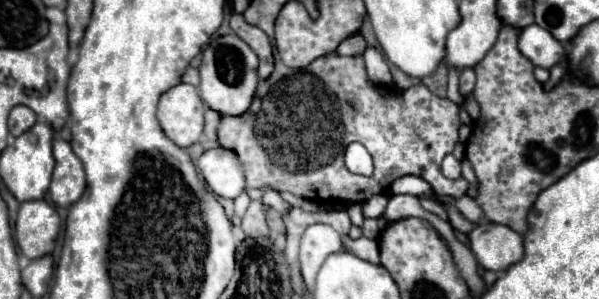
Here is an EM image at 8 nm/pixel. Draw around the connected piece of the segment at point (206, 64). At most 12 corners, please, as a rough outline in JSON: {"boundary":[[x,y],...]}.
{"boundary":[[236,34],[208,44],[200,98],[218,114],[248,110],[258,58]]}

